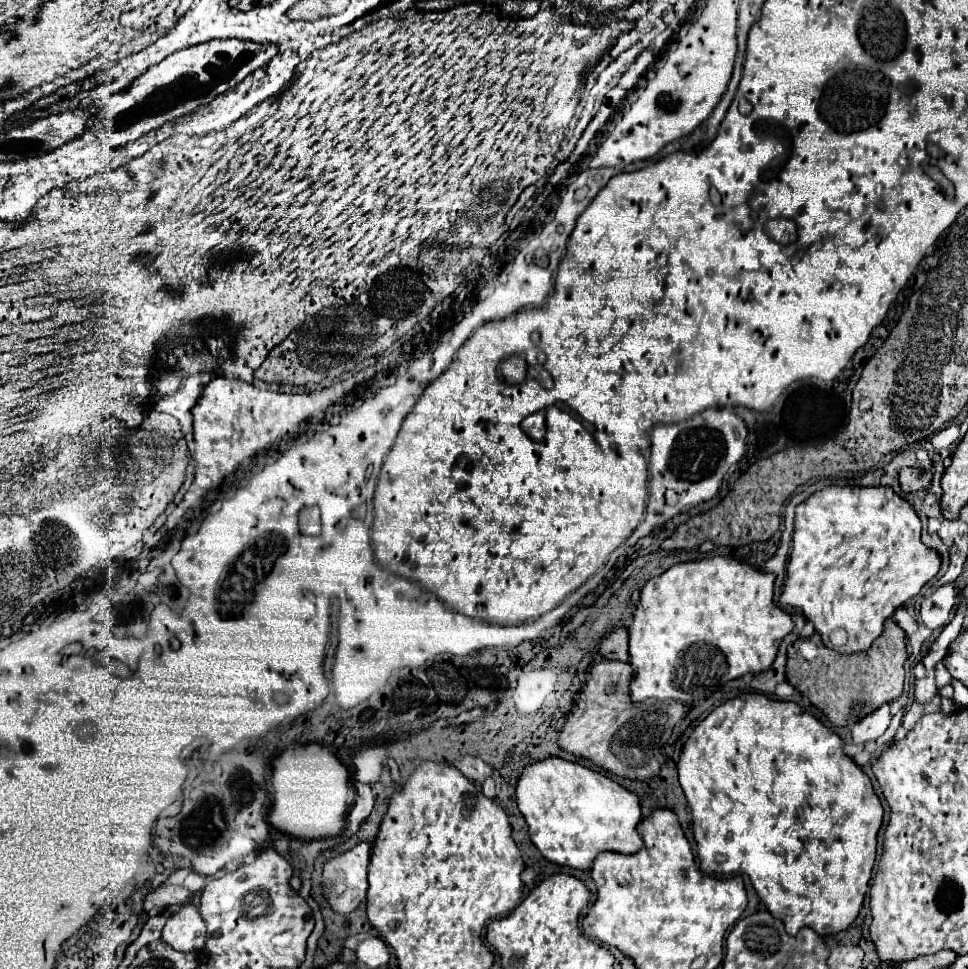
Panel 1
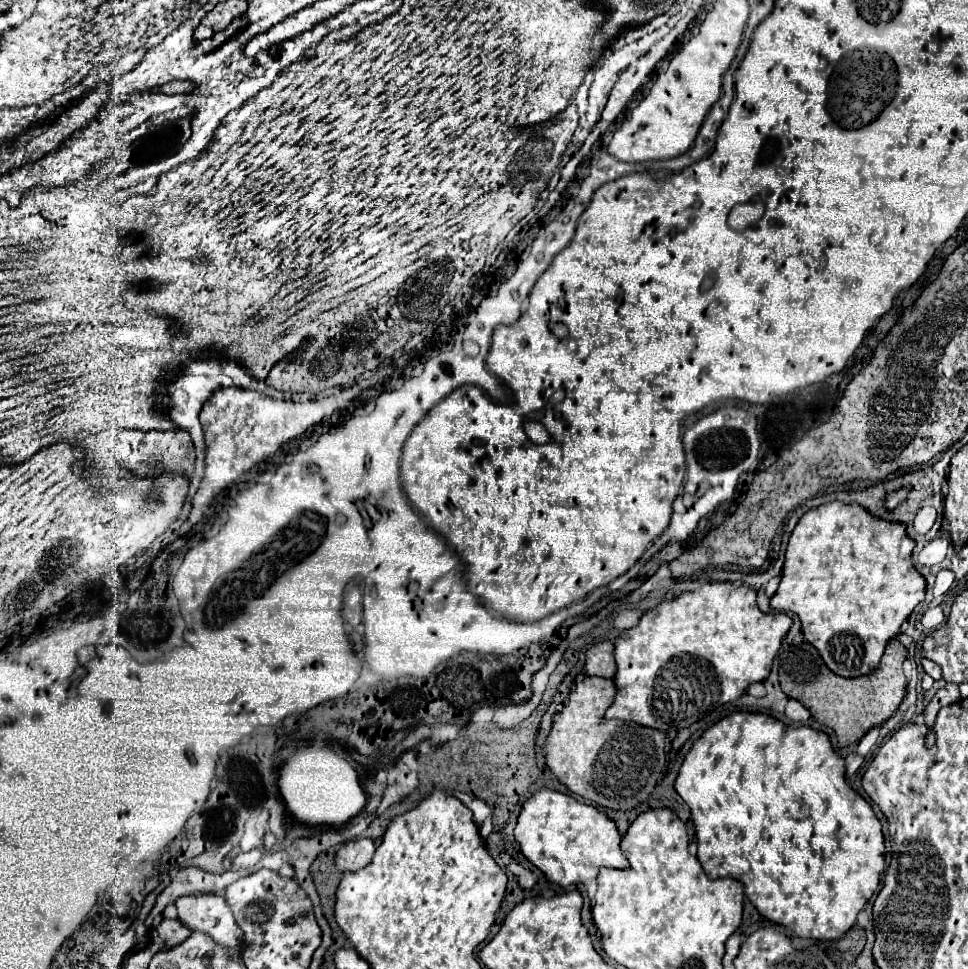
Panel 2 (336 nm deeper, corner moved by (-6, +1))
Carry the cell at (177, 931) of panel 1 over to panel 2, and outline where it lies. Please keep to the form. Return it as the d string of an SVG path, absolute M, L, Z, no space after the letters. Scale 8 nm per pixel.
M184 896L176 900L178 920L192 932L208 934L216 944L234 948L242 942L242 930L238 928L224 896Z

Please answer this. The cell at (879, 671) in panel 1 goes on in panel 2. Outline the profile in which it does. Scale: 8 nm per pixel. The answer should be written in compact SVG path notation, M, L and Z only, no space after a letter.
M892 638L880 666L872 674L860 678L840 678L838 674L828 672L814 646L808 642L798 646L792 644L780 652L780 686L788 698L802 702L820 724L830 726L836 732L840 746L850 746L858 742L872 726L880 726L898 710L906 694L906 676L902 670L904 660L906 648Z

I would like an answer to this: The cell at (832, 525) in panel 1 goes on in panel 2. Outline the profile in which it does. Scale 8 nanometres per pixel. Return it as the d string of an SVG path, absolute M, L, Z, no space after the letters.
M828 502L812 508L798 520L788 540L782 582L770 606L778 612L798 614L804 638L820 652L834 674L844 678L864 676L878 668L886 642L898 636L902 622L924 600L926 580L912 564L912 548L914 540L906 534L906 524L876 518L864 506Z

